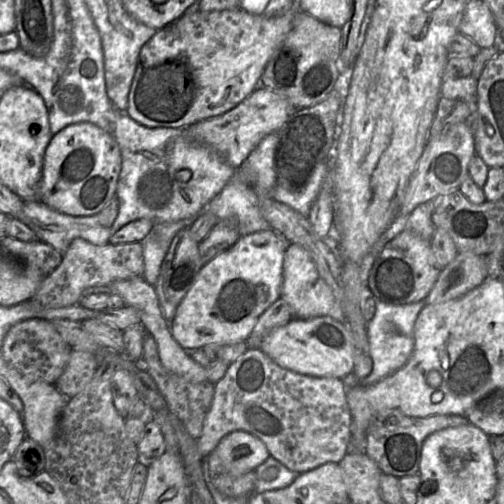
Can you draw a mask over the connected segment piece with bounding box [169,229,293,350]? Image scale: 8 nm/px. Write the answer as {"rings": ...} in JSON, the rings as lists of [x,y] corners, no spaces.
{"rings":[[[267,229],[246,236],[241,236],[241,238],[230,249],[224,251],[223,253],[220,253],[211,261],[204,264],[204,266],[198,273],[194,285],[182,299],[181,303],[177,307],[173,320],[169,324],[170,331],[176,342],[185,350],[189,350],[197,348],[203,349],[203,347],[208,344],[229,344],[246,341],[252,333],[259,317],[267,308],[269,308],[275,301],[277,301],[281,297],[283,264],[288,244],[293,243],[288,243],[280,234],[278,234],[273,229]]]}

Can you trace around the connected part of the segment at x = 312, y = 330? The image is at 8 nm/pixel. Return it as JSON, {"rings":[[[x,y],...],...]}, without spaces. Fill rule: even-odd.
{"rings":[[[329,316],[310,319],[294,317],[270,333],[259,349],[280,367],[312,377],[343,379],[354,368],[354,338],[347,321],[340,322]]]}

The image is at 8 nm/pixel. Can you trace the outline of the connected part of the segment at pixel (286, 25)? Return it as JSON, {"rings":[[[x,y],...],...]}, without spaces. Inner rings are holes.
{"rings":[[[298,5],[286,10],[276,16],[265,16],[262,14],[252,14],[241,7],[235,9],[226,9],[219,11],[200,11],[197,10],[190,15],[183,14],[179,19],[172,22],[168,26],[157,30],[153,37],[142,47],[137,68],[133,77],[132,85],[129,92],[128,107],[126,113],[136,122],[147,127],[165,127],[165,128],[185,128],[195,122],[203,119],[222,115],[245,100],[255,89],[261,85],[260,79],[268,62],[271,60],[275,52],[283,43],[286,36],[293,27],[294,18]]]}

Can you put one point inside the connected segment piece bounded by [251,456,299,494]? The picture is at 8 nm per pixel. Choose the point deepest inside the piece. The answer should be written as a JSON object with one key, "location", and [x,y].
{"location":[270,475]}

